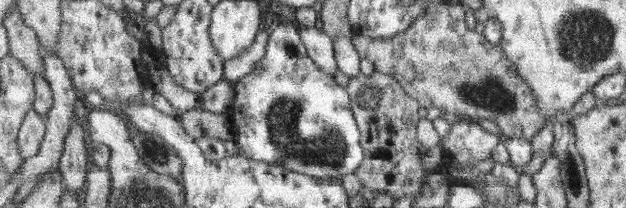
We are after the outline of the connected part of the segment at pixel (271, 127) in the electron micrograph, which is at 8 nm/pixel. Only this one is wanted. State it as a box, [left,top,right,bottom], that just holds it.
[229,22,364,180]

